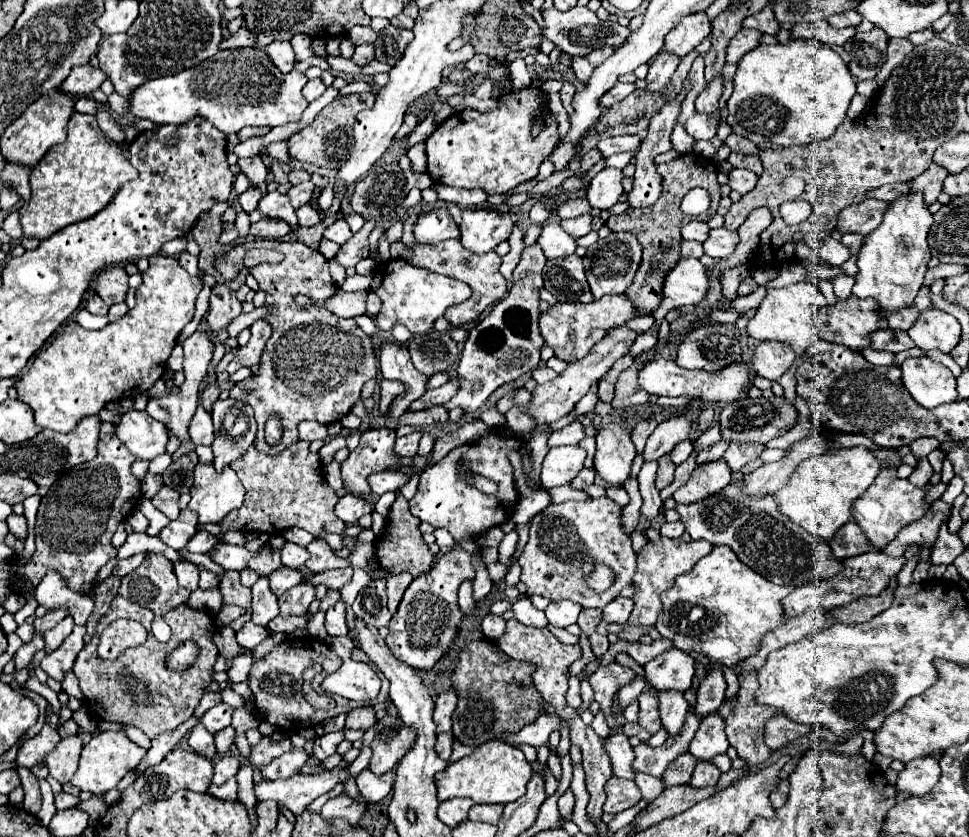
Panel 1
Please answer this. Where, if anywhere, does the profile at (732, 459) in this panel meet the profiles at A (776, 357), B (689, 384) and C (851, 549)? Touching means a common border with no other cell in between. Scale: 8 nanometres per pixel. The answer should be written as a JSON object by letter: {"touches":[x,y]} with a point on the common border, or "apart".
{"A":"apart","B":"apart","C":"apart"}

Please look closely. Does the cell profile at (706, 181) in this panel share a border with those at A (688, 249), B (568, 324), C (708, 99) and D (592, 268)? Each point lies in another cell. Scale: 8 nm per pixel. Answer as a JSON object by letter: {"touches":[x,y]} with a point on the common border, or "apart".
{"A":{"touches":[679,248]},"B":{"touches":[632,304]},"C":"apart","D":{"touches":[641,255]}}

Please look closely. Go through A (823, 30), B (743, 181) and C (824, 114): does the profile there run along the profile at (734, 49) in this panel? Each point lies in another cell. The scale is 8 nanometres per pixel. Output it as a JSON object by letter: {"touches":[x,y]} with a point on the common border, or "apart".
{"A":"apart","B":"apart","C":{"touches":[747,53]}}

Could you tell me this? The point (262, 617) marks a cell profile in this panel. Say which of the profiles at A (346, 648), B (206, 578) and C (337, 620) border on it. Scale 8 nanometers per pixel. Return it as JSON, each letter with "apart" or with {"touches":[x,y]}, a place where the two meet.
{"A":"apart","B":"apart","C":"apart"}

